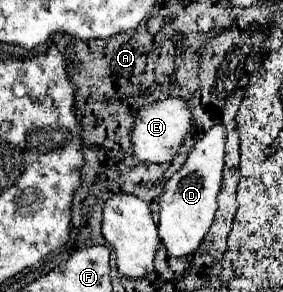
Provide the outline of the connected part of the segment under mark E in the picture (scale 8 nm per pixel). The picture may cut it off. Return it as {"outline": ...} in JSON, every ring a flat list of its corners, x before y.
{"outline":[[167,98,161,102,147,104,145,108,137,110,135,124,131,130,131,144,133,144,133,154,141,162,169,162,177,150,181,148,185,134,191,130,191,112,185,106,183,98]]}

